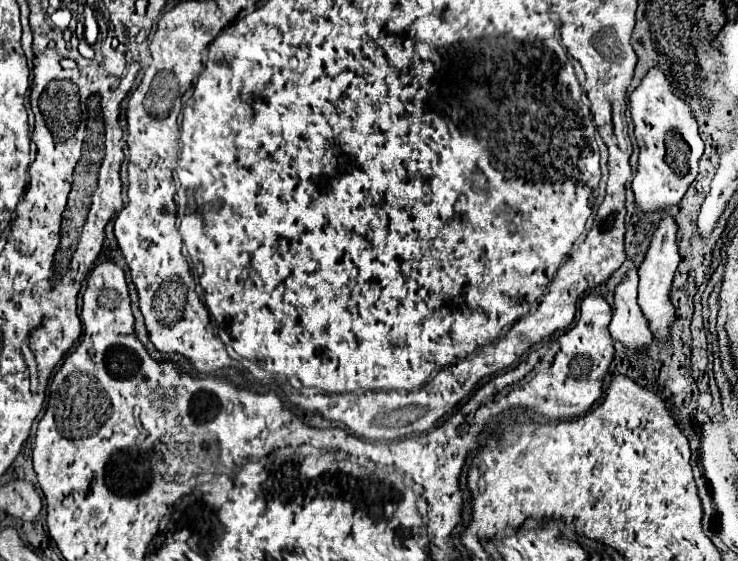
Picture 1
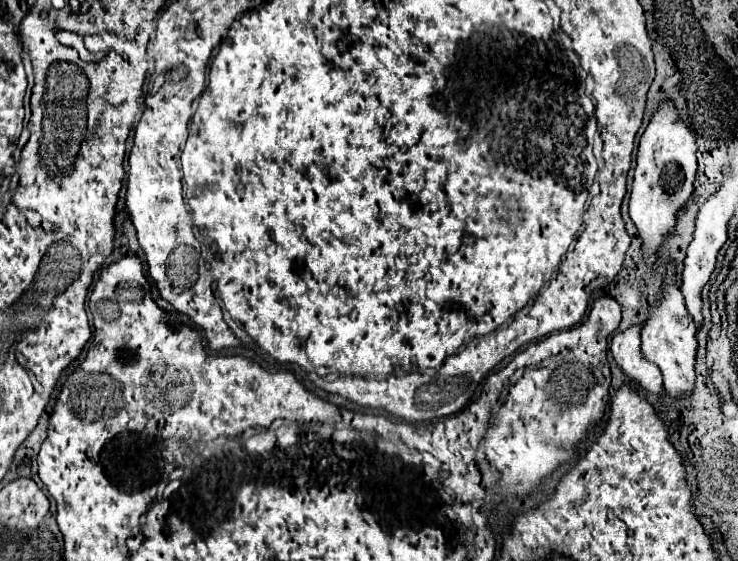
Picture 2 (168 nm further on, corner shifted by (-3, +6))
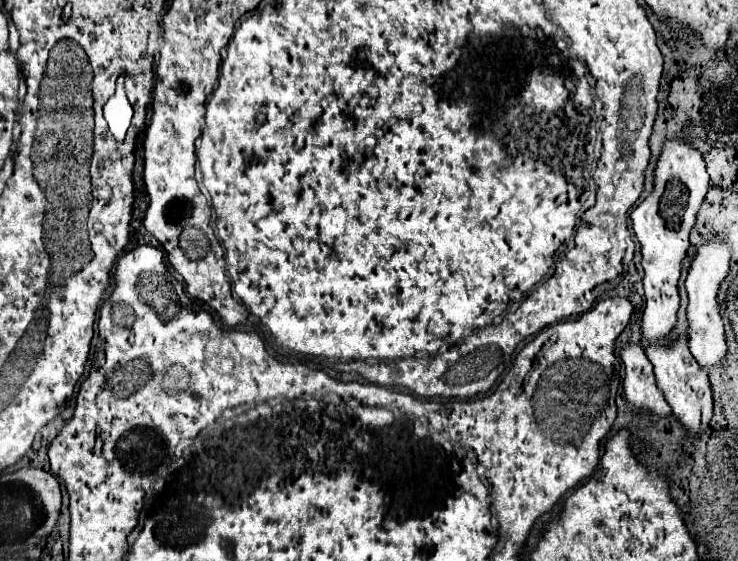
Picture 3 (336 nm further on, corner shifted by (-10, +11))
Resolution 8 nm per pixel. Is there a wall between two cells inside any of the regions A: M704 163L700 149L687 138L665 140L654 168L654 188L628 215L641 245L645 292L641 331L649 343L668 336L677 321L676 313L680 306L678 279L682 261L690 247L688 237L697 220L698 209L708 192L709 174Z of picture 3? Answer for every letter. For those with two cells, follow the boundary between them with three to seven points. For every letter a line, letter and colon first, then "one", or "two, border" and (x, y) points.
A: one

